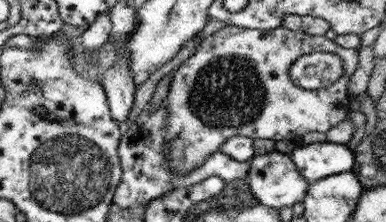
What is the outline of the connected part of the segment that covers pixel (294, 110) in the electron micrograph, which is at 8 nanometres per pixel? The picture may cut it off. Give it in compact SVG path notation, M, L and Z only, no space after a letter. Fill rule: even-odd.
M225 26L207 36L196 52L179 67L170 83L166 97L165 143L167 143L167 167L179 176L189 175L195 167L201 167L209 155L219 151L221 144L236 136L272 141L292 140L310 132L326 133L344 121L350 112L348 85L359 65L356 49L345 49L333 41L333 36L309 35L277 26L275 29L245 29ZM324 51L336 53L342 59L344 74L339 81L321 89L303 89L289 77L290 65L307 53Z

